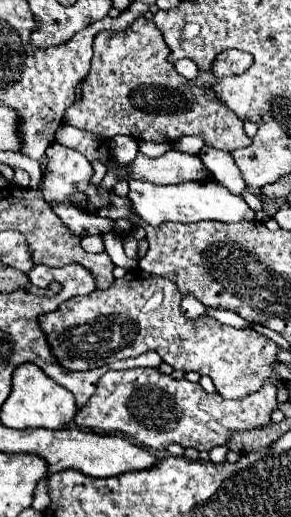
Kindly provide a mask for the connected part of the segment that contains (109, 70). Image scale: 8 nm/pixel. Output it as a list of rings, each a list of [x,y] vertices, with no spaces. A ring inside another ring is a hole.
[[[137,19],[135,27],[131,31],[125,31],[123,35],[107,35],[99,33],[93,41],[93,59],[91,59],[91,71],[87,79],[83,81],[81,87],[81,99],[73,103],[67,111],[63,121],[69,123],[71,127],[91,131],[95,135],[101,135],[105,139],[111,139],[113,135],[129,135],[135,137],[137,141],[141,139],[151,139],[159,143],[173,143],[185,135],[199,135],[203,137],[205,145],[223,149],[223,151],[233,151],[241,147],[249,147],[253,139],[245,133],[243,129],[243,119],[239,119],[227,105],[219,103],[213,83],[217,83],[221,77],[227,75],[241,75],[253,65],[253,57],[249,53],[243,53],[239,49],[225,49],[221,51],[213,65],[211,71],[199,71],[197,79],[185,79],[175,71],[175,65],[167,59],[171,51],[167,49],[167,43],[157,29],[155,23],[149,19]]]

